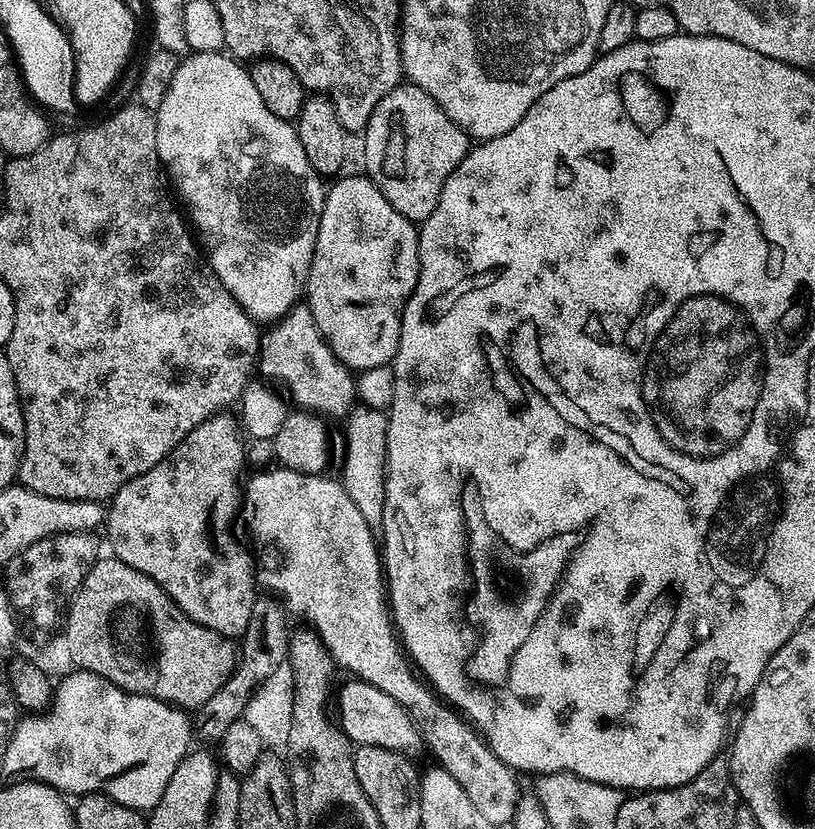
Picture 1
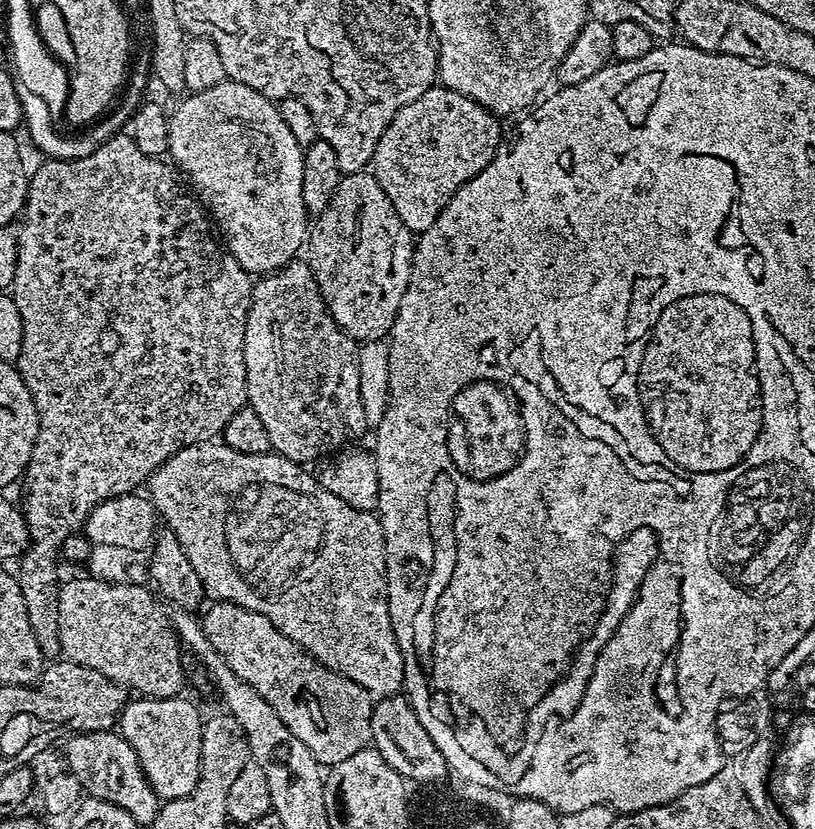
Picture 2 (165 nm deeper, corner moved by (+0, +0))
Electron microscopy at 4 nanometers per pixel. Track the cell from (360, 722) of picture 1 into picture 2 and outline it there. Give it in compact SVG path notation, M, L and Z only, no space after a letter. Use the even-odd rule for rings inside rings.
M228 600L210 604L203 609L202 619L206 638L210 638L214 650L222 654L226 666L230 666L242 682L254 686L254 690L274 706L274 714L286 722L294 738L306 742L310 754L314 754L321 766L343 762L350 754L369 747L374 700L366 689L350 682L350 678L331 672L303 652L272 625L270 618Z

